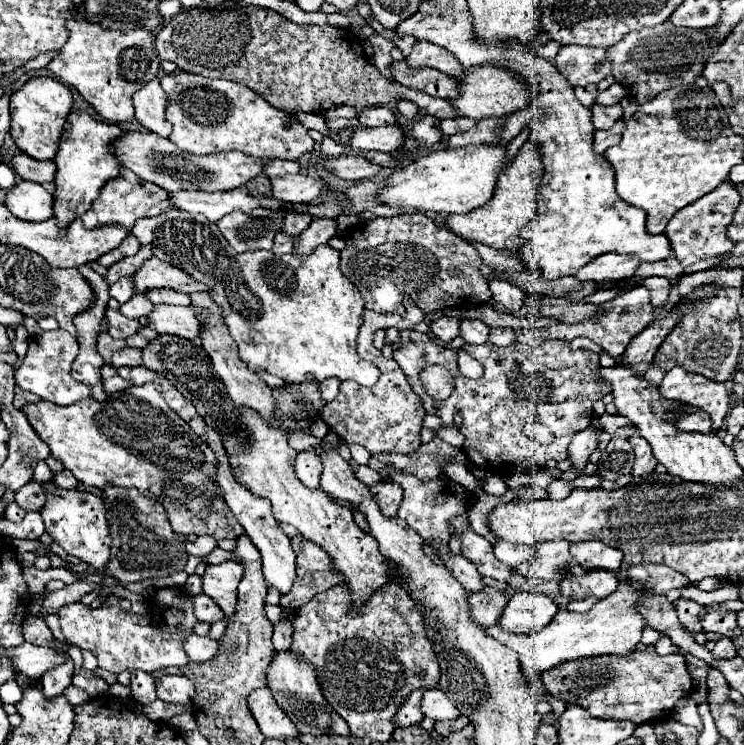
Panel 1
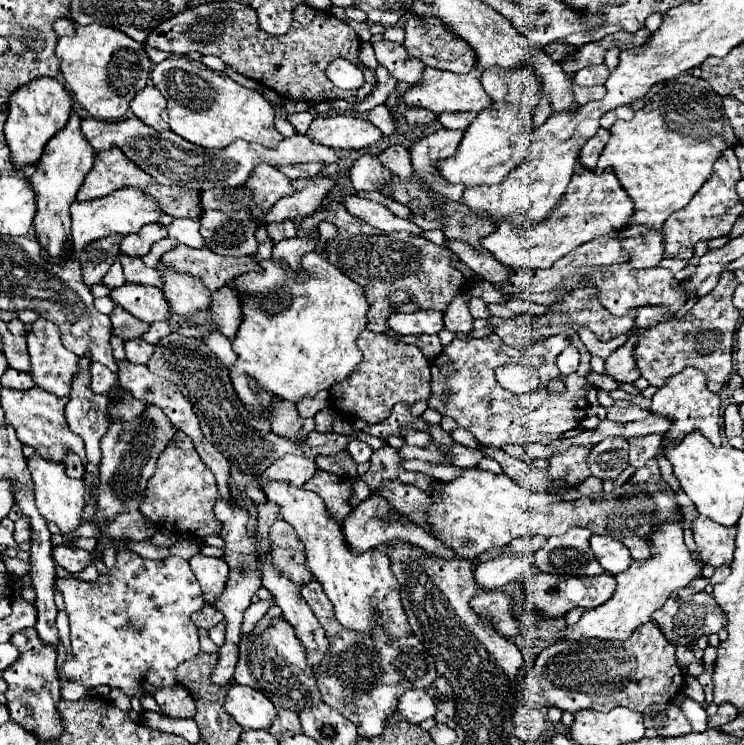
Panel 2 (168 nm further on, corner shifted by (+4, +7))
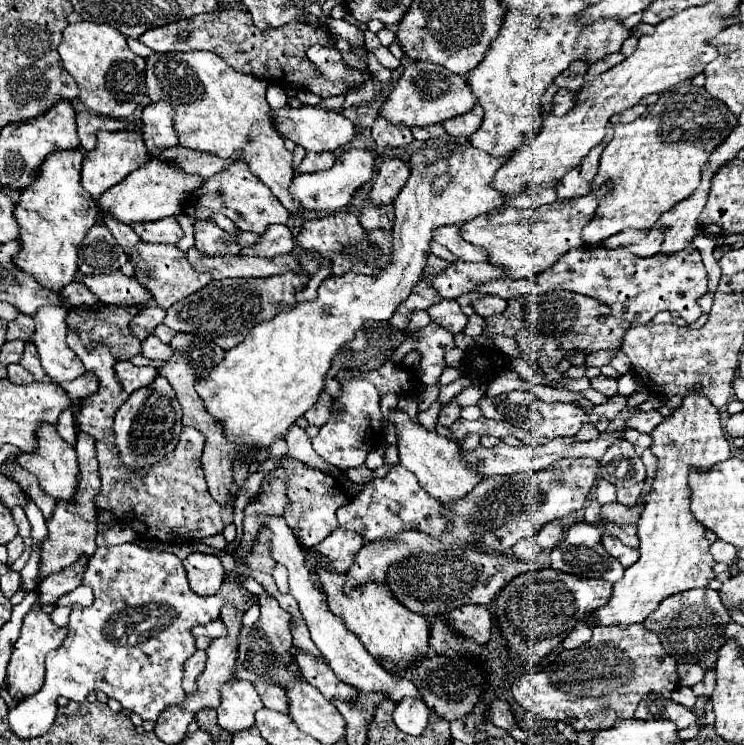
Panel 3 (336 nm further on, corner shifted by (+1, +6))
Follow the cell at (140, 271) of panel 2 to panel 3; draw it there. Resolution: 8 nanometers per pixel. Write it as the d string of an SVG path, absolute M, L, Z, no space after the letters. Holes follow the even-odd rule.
M111 217L105 219L105 225L109 227L109 231L111 231L113 237L117 239L117 243L125 249L125 255L131 257L131 251L135 251L135 245L141 241L141 239L133 233L133 229L131 229L129 225L125 225L125 223L113 221Z

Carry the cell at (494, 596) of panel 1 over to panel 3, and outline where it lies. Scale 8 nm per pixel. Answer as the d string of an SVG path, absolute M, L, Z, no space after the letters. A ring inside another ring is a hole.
M535 537L521 539L517 545L513 545L513 547L511 547L511 555L513 555L513 559L525 561L525 563L533 563L533 561L537 561L539 551L541 551L541 547L537 545Z

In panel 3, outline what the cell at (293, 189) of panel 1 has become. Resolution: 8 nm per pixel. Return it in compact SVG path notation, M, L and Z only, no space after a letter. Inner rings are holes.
M239 161L231 165L229 169L217 173L209 181L205 181L203 187L189 193L183 203L183 213L193 219L211 219L211 213L215 211L229 217L241 231L255 231L259 235L265 233L269 225L287 223L290 218L285 207L281 205L281 201L277 201L277 197L273 197L267 185L263 185L263 181L259 181L259 177L251 173L245 161Z

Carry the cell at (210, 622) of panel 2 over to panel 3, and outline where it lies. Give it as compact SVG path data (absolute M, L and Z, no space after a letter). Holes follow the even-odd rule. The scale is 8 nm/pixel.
M215 619L215 621L207 623L207 625L197 625L195 629L191 629L191 633L193 633L195 637L207 635L207 637L215 639L215 637L225 637L225 635L227 635L227 629L225 629L225 625L223 625L221 619Z

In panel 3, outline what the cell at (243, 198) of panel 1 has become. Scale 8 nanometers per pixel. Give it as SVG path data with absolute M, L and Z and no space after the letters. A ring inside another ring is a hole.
M349 149L337 157L333 169L329 171L297 175L289 187L289 193L299 201L303 211L337 211L345 207L351 201L353 193L373 177L373 165L375 165L373 151Z

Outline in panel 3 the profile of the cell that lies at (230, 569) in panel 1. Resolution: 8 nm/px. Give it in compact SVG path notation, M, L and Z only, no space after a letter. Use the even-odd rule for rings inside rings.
M191 553L185 559L185 571L191 589L197 595L215 595L225 579L225 569L215 555Z

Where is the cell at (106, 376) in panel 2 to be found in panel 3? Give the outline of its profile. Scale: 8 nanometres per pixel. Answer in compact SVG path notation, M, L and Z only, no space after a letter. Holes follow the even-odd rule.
M85 373L83 377L69 381L69 383L63 383L61 387L69 393L71 399L85 399L91 393L95 393L95 389L99 389L99 379L93 373Z

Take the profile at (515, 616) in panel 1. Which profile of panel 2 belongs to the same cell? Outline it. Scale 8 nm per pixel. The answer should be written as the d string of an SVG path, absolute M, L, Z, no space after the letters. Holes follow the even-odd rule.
M484 592L470 600L470 608L480 614L482 618L488 618L496 630L496 634L510 638L520 632L520 624L512 614L510 598L502 592Z

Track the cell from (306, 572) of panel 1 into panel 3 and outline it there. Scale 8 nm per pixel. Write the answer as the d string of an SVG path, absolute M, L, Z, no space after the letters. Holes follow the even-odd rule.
M263 527L259 531L259 537L253 545L251 555L247 557L247 565L253 571L263 571L263 573L273 573L275 569L275 559L271 557L271 543L267 543L267 537L271 539L271 529Z

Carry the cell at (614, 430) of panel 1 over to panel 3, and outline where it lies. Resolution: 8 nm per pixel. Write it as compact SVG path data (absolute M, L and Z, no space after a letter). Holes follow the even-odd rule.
M635 411L627 421L625 425L631 427L631 429L637 429L637 431L643 431L643 433L651 433L655 425L661 423L661 415L659 411Z

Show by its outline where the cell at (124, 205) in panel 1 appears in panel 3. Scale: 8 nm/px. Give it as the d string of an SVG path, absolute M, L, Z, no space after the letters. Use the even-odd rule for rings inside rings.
M137 121L137 127L139 127L137 131L115 131L115 133L99 131L97 133L97 147L85 153L85 161L81 169L81 185L93 199L101 197L107 189L121 183L131 171L143 167L143 163L149 161L149 155L145 151L143 137L141 137L141 121Z

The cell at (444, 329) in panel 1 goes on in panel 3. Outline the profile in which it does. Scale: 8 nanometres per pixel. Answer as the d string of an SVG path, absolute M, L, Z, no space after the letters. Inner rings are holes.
M415 311L415 313L411 315L411 321L409 321L409 331L419 331L419 329L427 327L429 323L431 323L429 313L425 313L425 311Z

